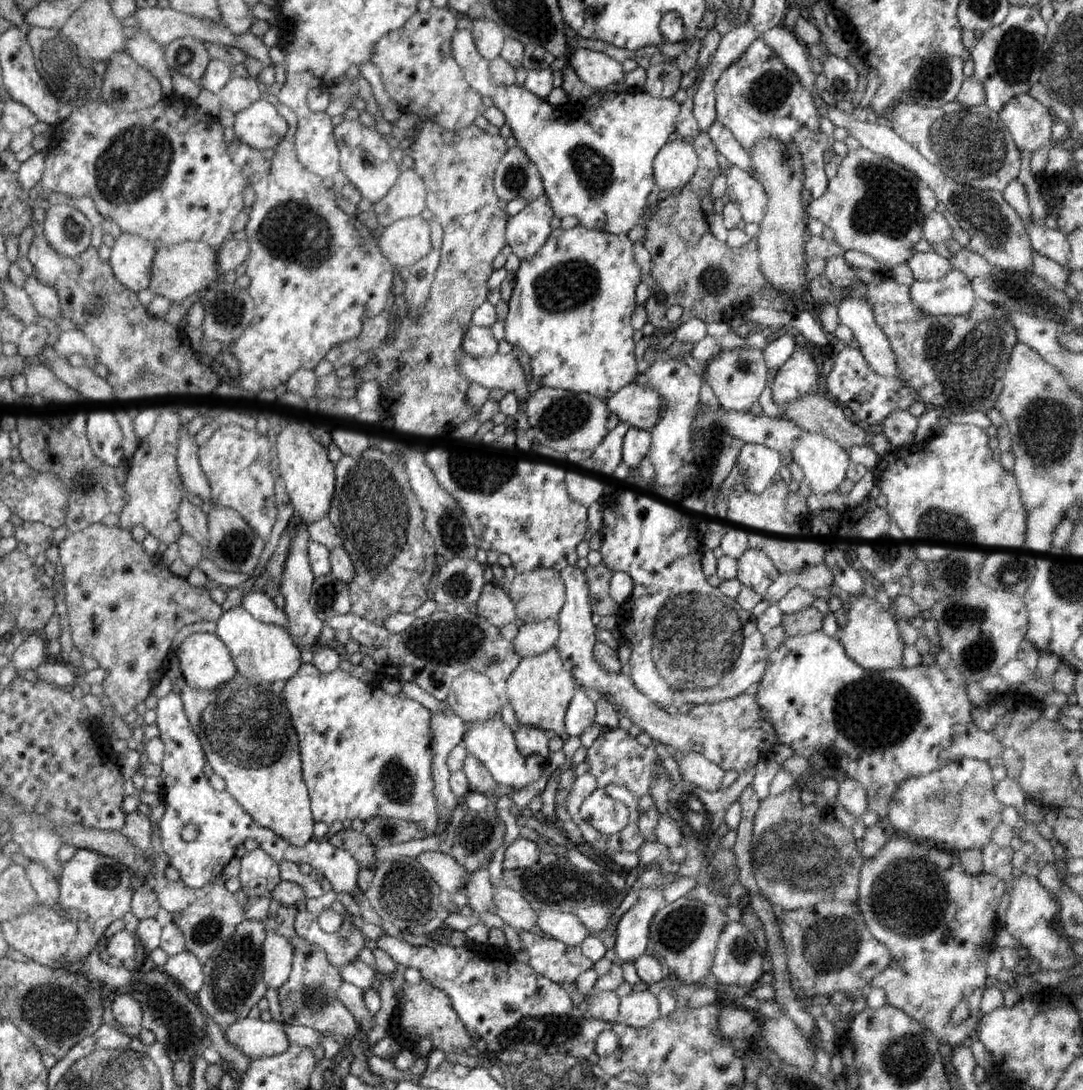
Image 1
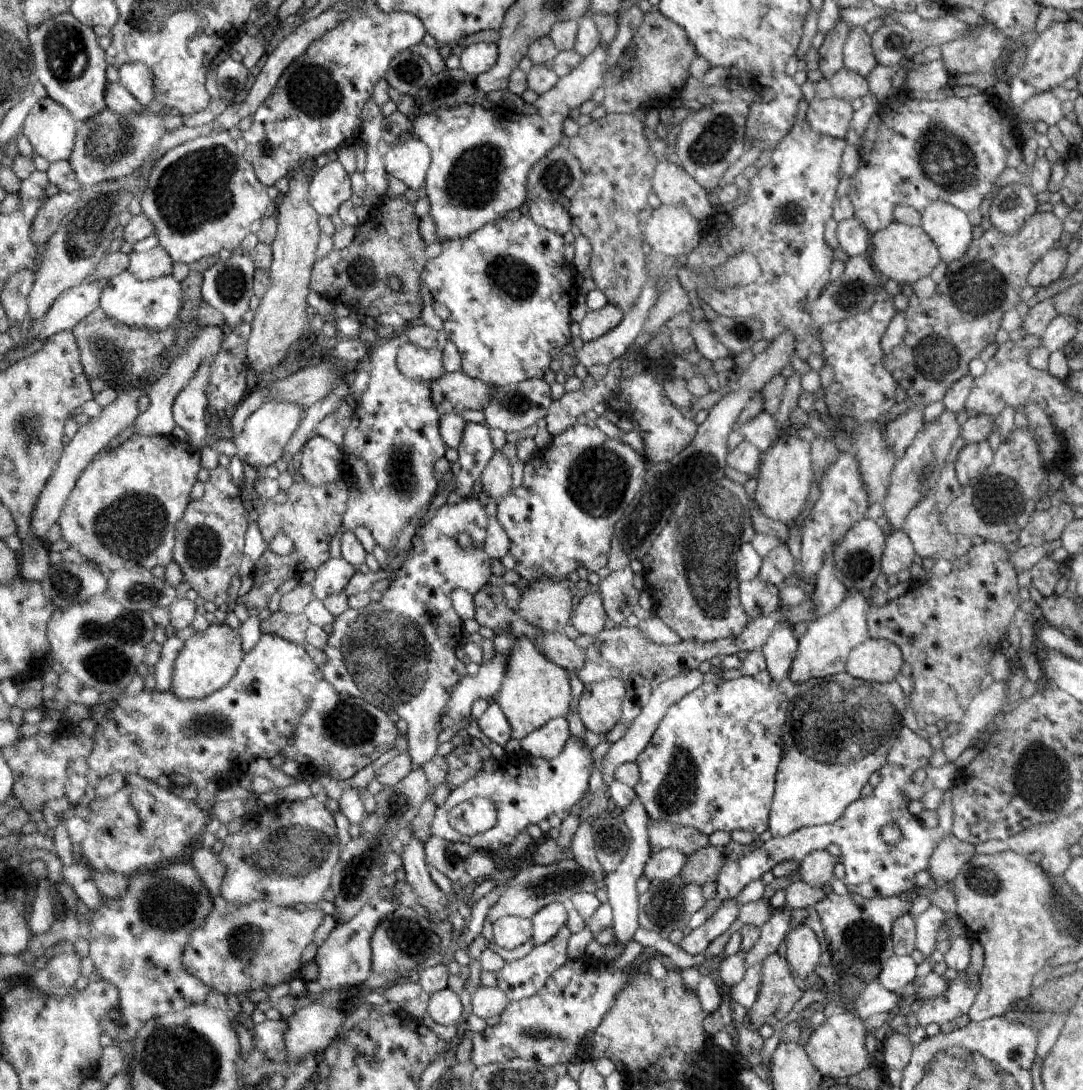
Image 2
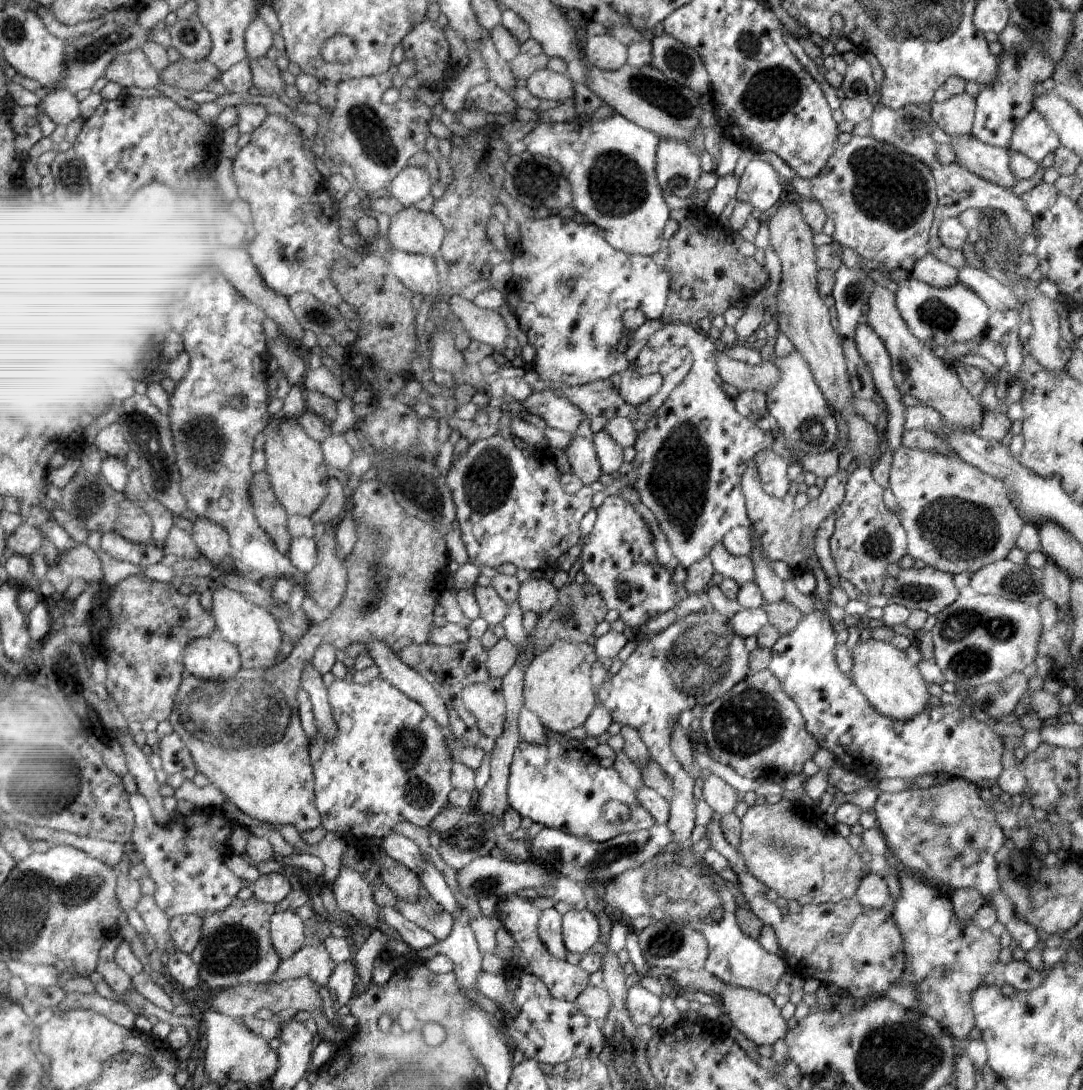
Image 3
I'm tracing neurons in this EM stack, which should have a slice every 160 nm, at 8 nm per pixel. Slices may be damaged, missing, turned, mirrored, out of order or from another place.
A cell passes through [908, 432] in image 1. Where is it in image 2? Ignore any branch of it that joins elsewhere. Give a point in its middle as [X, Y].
[189, 406]

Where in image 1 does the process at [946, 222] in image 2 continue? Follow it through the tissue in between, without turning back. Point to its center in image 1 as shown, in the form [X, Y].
[132, 259]

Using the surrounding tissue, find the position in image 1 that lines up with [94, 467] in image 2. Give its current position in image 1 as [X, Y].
[986, 480]

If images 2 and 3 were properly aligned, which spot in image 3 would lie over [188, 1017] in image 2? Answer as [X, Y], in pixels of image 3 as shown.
[894, 1017]

